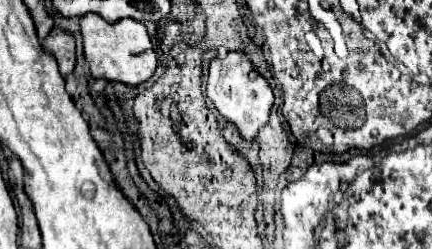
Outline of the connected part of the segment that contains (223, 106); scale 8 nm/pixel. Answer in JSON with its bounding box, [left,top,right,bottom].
[207,53,273,139]

